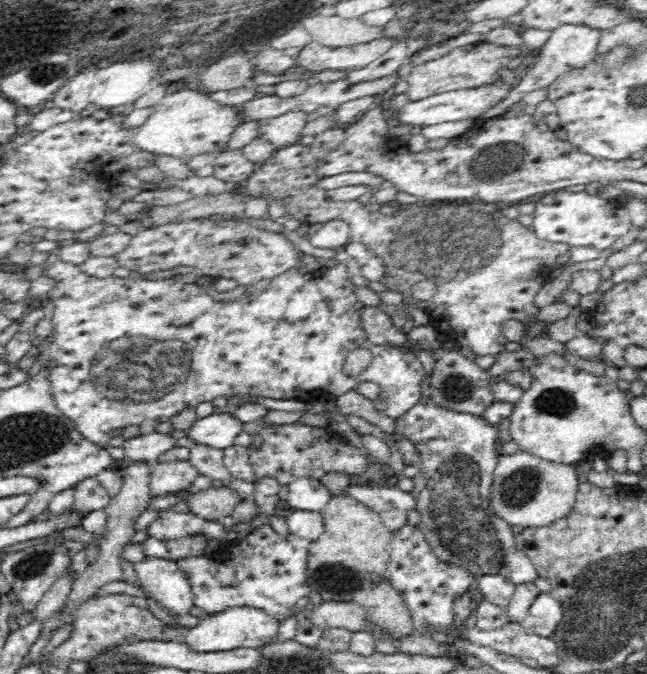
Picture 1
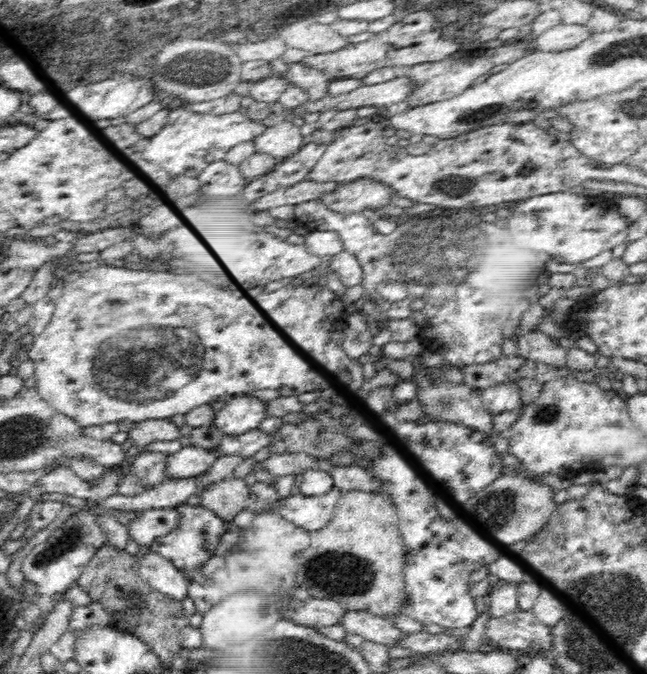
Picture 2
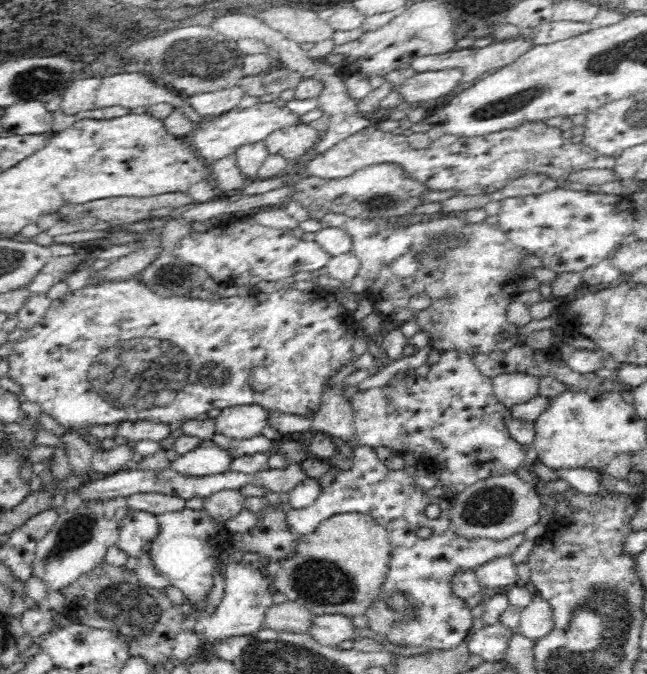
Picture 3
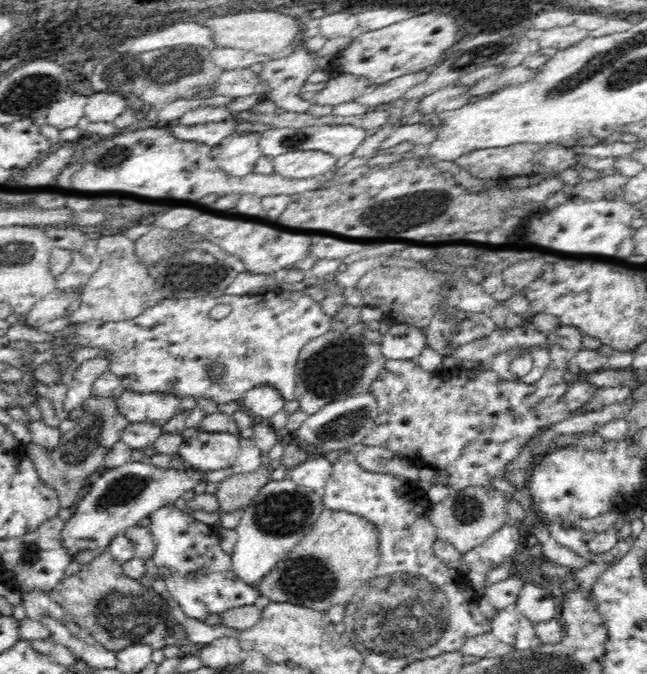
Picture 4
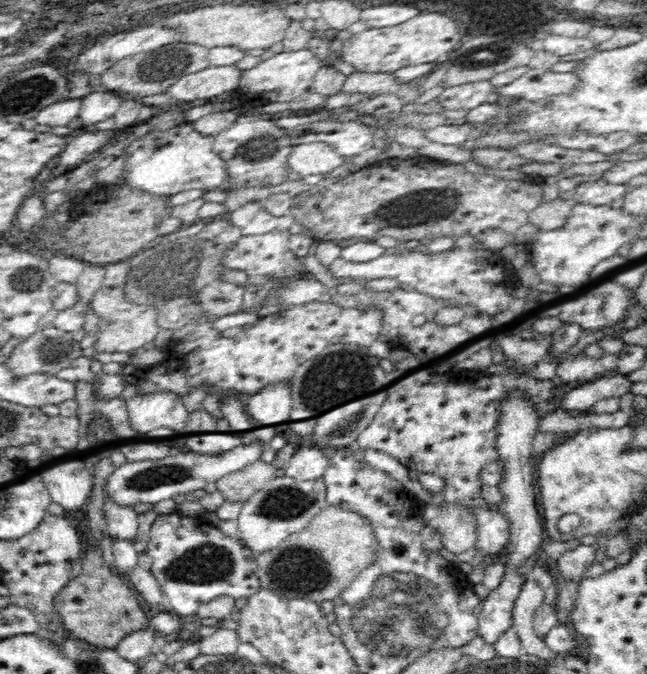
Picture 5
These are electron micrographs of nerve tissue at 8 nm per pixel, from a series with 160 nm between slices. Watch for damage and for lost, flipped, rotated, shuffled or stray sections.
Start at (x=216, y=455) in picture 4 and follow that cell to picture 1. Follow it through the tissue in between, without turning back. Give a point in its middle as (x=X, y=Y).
(x=172, y=477)

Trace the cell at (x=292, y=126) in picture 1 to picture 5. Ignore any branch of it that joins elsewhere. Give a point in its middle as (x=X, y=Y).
(x=311, y=158)

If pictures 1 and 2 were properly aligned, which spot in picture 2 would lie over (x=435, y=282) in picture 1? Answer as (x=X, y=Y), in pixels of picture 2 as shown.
(x=428, y=289)

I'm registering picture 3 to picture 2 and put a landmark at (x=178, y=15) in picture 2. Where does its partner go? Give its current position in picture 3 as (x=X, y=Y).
(x=186, y=7)

